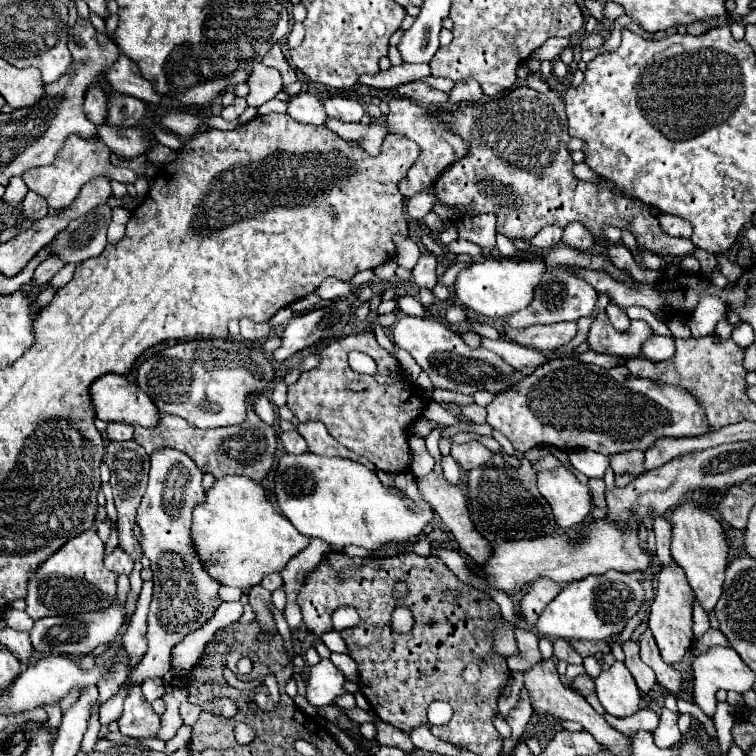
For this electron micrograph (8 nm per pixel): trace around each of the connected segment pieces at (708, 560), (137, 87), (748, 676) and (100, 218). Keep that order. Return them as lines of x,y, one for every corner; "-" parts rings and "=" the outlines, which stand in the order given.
685,500
669,514
671,522
671,556
673,560
685,570
687,580
697,596
701,606
715,606
721,596
721,586
725,580
725,566
727,566
727,542
723,536
723,528
713,514
701,508
693,500
=
125,54
119,56
119,60
115,62
115,68
109,68
105,72
105,78
121,94
129,94
151,104
157,104
163,100
163,96
155,90
155,84
143,78
143,74
139,72
139,66
133,60
129,60
=
731,646
711,648
693,662
693,698
705,714
715,712
715,692
719,688
743,694
753,684
755,674
749,672
747,664
=
107,204
93,208
87,216
71,220
57,236
51,252
63,256
69,264
81,264
91,256
99,256
107,244
107,228
111,224
111,208

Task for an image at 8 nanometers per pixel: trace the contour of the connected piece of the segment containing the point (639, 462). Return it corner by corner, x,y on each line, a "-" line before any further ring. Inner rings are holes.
631,450
631,452
623,452
623,454
615,454
611,456
611,468
615,474
627,474
631,478
637,478
639,474
643,474
643,452

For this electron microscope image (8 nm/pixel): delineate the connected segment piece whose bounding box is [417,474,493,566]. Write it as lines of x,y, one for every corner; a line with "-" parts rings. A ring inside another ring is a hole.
429,474
429,476
423,478
423,480
417,480
417,484
419,484
419,490
421,490
425,502
429,502
431,508
439,514
439,518
443,520
443,524
447,526
447,530
453,534
453,538
455,538
455,542
459,544
459,548
461,548
477,566
483,566
483,564
485,564
485,558
487,558
487,556
491,554
491,550
493,550
493,544
491,544
487,538
479,536
479,532
475,532
475,524
471,522
471,516
469,516
469,510
467,510
467,498
463,496
461,488
447,484
445,478
437,478
435,474

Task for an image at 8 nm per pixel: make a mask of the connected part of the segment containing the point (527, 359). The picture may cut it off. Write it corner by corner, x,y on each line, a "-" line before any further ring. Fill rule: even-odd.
481,338
481,346
501,356
509,366
515,370
521,370
523,374
531,374
537,366
545,364
547,358
541,352
535,352
533,348
523,348
521,344
511,344
507,338
503,340
489,340

